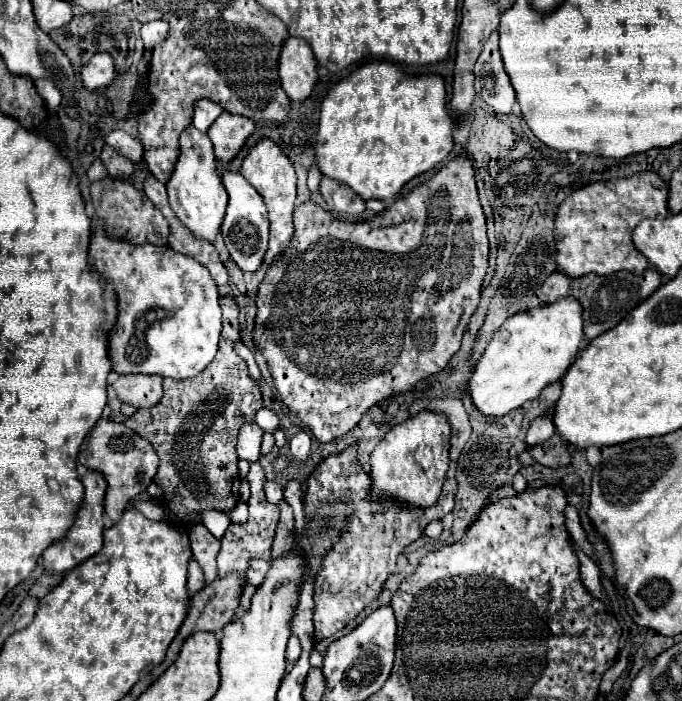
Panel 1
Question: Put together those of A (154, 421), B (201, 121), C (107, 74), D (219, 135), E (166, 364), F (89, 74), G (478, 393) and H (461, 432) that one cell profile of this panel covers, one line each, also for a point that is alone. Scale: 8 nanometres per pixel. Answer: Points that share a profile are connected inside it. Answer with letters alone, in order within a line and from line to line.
A
B
C F
D
E
G
H

